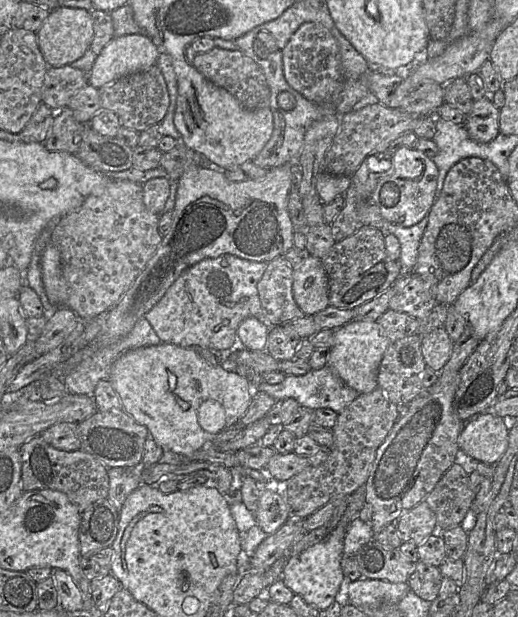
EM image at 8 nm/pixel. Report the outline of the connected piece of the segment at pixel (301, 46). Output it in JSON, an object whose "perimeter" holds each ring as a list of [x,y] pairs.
{"perimeter":[[[303,23],[283,49],[283,73],[289,86],[307,100],[334,107],[342,116],[355,109],[369,89],[364,79],[344,79],[341,72],[340,51],[334,36],[323,25]]]}

